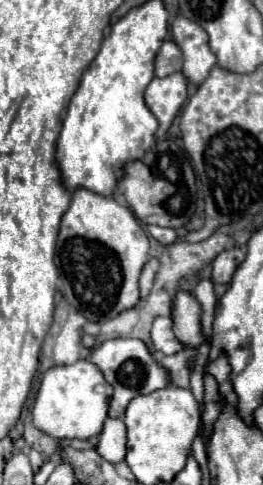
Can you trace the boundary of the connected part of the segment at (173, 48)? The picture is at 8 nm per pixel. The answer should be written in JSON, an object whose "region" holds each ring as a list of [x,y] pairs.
{"region":[[[165,41],[155,57],[155,75],[167,77],[171,73],[177,73],[181,71],[181,63],[183,63],[183,55],[179,47],[173,41]]]}

